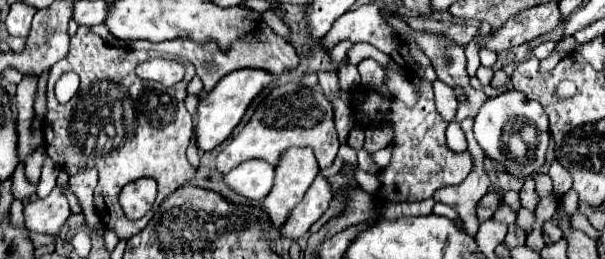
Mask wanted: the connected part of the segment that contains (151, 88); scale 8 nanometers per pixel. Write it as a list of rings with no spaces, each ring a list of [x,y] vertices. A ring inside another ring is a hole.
[[[78,27],[78,31],[70,37],[68,57],[50,69],[46,89],[46,153],[68,175],[76,175],[84,169],[98,171],[100,179],[94,189],[94,207],[100,213],[106,229],[112,229],[118,239],[124,241],[142,231],[152,219],[152,211],[138,221],[126,219],[118,205],[118,193],[126,183],[132,183],[144,175],[154,177],[158,183],[158,197],[152,209],[156,209],[162,199],[190,181],[196,173],[186,159],[194,123],[192,115],[184,107],[184,97],[188,95],[186,87],[194,75],[190,75],[190,69],[186,69],[184,81],[164,89],[160,83],[142,81],[136,77],[134,69],[144,59],[144,51],[110,47],[92,29]],[[66,71],[80,75],[80,89],[66,105],[60,105],[54,97],[54,83]]]

